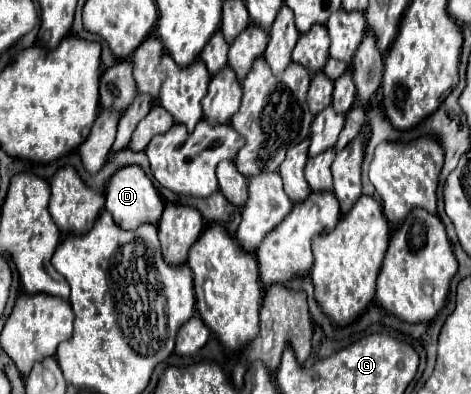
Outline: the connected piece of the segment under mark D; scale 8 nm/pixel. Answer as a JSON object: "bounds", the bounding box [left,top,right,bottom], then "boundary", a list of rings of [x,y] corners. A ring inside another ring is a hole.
{"bounds":[105,166,165,230],"boundary":[[[125,166],[107,184],[107,190],[105,190],[105,208],[113,214],[117,226],[121,226],[125,230],[127,228],[135,230],[137,226],[141,226],[145,222],[157,224],[159,218],[161,218],[161,212],[163,212],[165,204],[163,204],[159,192],[155,190],[151,178],[139,166]]]}

